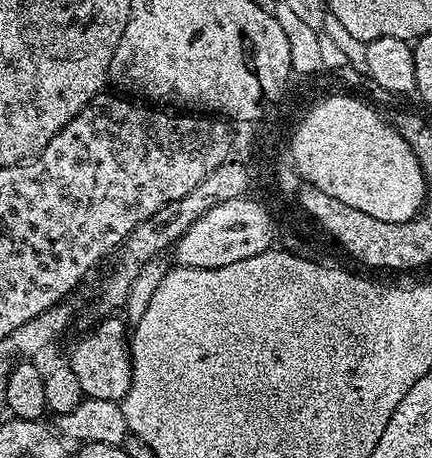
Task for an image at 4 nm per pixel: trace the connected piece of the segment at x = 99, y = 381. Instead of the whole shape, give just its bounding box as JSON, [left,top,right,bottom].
[67,314,133,401]

